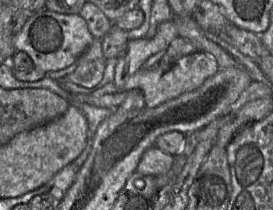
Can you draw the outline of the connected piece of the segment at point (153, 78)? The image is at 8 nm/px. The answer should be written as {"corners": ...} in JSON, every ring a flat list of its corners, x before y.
{"corners":[[203,52,184,55,165,65,153,65,152,68,139,69,125,82,122,91,140,89,145,100,146,108,156,107,166,101,174,99,183,93,198,88,207,78,220,70,216,59]]}

